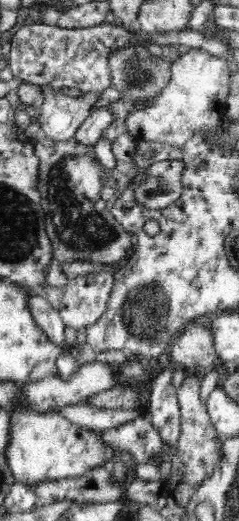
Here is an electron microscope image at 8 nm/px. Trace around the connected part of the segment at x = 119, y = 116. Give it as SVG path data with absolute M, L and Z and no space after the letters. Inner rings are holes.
M140 25L134 30L128 30L132 40L124 46L118 46L116 50L112 50L108 54L108 69L112 70L114 76L114 84L116 88L122 92L122 98L116 100L114 104L108 104L106 109L112 113L111 124L102 132L100 138L110 140L111 144L122 134L128 132L126 125L127 116L134 111L147 109L151 102L166 88L171 77L172 62L168 58L162 58L156 51L151 52L144 41L140 39L144 33Z

